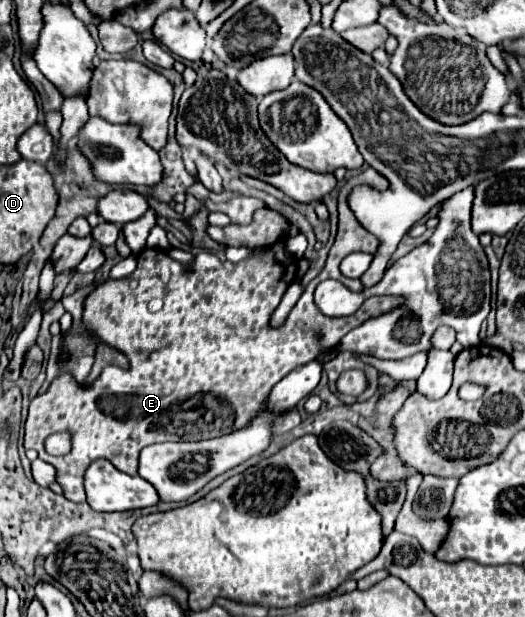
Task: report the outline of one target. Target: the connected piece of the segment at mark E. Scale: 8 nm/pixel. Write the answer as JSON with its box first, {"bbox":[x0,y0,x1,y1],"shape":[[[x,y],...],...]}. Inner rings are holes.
{"bbox":[23,168,405,502],"shape":[[[367,168],[365,172],[353,176],[347,184],[343,184],[339,192],[339,232],[335,244],[329,251],[325,268],[315,280],[309,282],[303,298],[299,298],[299,304],[295,304],[283,328],[269,326],[269,318],[273,310],[277,308],[283,292],[289,288],[289,272],[291,272],[291,282],[297,272],[295,270],[297,260],[285,248],[283,240],[267,246],[259,258],[241,260],[237,264],[221,262],[215,254],[201,252],[195,256],[191,272],[183,272],[183,268],[173,258],[169,258],[167,252],[145,248],[137,256],[137,268],[133,274],[119,280],[107,278],[105,282],[97,284],[93,292],[87,294],[83,302],[83,316],[81,316],[83,328],[91,332],[95,338],[103,340],[103,344],[123,352],[129,360],[129,368],[109,364],[103,368],[101,376],[91,386],[81,386],[67,366],[59,370],[49,390],[31,400],[29,416],[25,422],[25,442],[23,442],[25,448],[35,448],[41,460],[55,466],[57,482],[61,484],[67,500],[71,502],[85,500],[83,474],[87,466],[97,458],[107,458],[121,472],[135,476],[139,452],[149,444],[195,442],[205,438],[217,438],[231,430],[237,430],[239,426],[245,426],[247,418],[251,418],[251,414],[255,414],[255,410],[263,406],[263,398],[267,398],[267,390],[271,390],[275,382],[279,382],[283,376],[287,376],[287,372],[295,370],[297,366],[303,366],[317,358],[321,344],[315,340],[315,332],[319,332],[323,324],[325,324],[325,348],[335,348],[347,332],[361,326],[365,320],[387,314],[405,304],[403,296],[373,296],[363,302],[363,308],[357,310],[357,316],[331,318],[321,314],[321,310],[313,302],[313,292],[317,284],[327,278],[339,280],[349,290],[359,292],[363,288],[359,279],[345,278],[339,270],[340,262],[347,254],[377,250],[377,238],[359,224],[359,220],[355,218],[353,210],[347,204],[351,190],[361,184],[369,184],[375,190],[385,190],[389,186],[388,180],[373,168]],[[57,432],[71,434],[71,452],[67,456],[51,456],[43,446],[45,438]]]}

